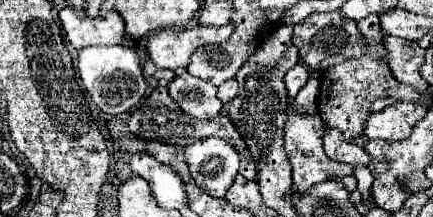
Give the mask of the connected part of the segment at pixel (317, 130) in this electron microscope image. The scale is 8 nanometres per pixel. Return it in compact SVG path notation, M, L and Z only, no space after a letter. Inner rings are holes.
M288 99L286 105L286 123L284 123L284 149L290 157L292 163L292 179L294 179L294 189L304 193L306 189L310 189L312 185L316 185L318 181L326 181L330 177L353 176L354 167L352 165L340 165L332 159L328 159L328 155L324 153L322 147L322 135L324 135L324 123L320 119L318 113L314 115L306 115L300 113L296 109L294 99Z

